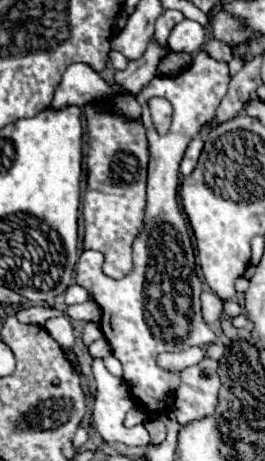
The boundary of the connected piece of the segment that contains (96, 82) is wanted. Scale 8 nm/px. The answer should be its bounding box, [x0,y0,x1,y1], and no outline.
[52,62,112,108]

